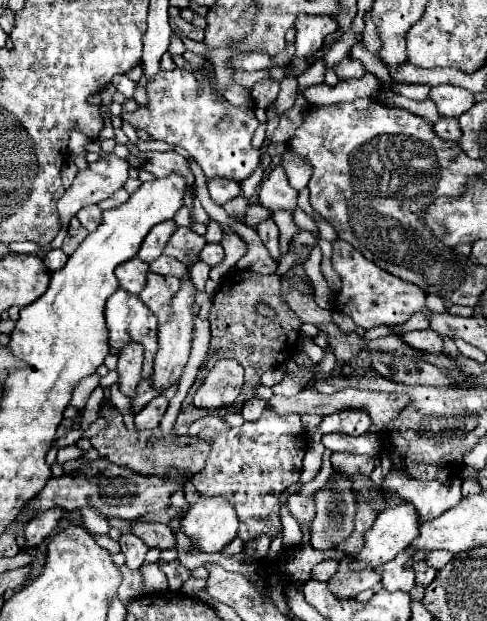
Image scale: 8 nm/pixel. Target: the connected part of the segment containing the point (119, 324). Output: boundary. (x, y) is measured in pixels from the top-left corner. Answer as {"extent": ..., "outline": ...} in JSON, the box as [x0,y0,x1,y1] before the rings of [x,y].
{"extent":[106,289,158,379],"outline":[[[118,289],[108,301],[106,301],[106,325],[110,333],[110,347],[122,349],[130,341],[138,341],[144,347],[144,369],[142,379],[148,379],[152,375],[152,361],[154,353],[158,351],[158,319],[150,309],[140,301],[138,295],[130,295],[124,289]]]}

